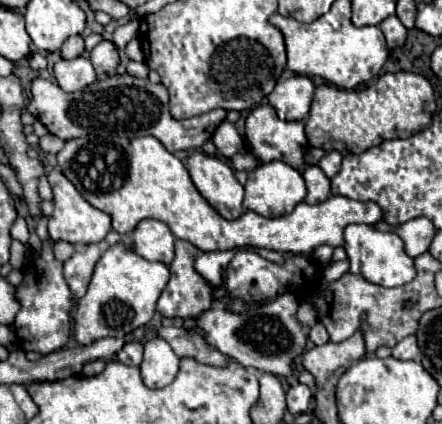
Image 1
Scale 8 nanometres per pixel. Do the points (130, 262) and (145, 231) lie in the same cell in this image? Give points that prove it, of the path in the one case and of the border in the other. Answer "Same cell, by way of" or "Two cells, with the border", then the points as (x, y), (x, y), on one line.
Two cells, with the border (128, 239), (132, 251), (134, 251), (134, 253), (141, 255), (144, 259), (148, 259), (148, 261), (160, 262), (164, 263), (164, 265), (169, 266)

